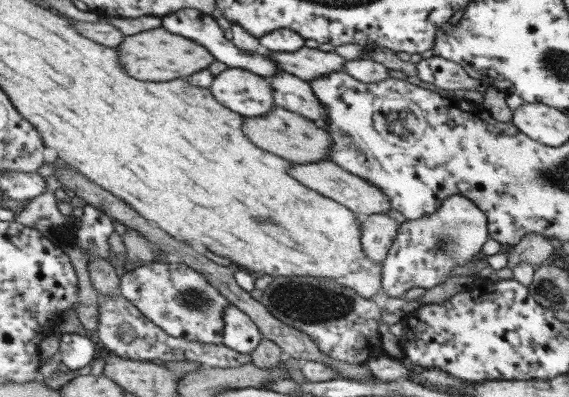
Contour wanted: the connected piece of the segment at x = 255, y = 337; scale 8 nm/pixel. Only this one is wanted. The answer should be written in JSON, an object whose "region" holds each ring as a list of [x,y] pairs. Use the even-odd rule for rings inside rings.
{"region":[[[230,304],[223,313],[223,344],[241,354],[253,352],[262,339],[258,326],[240,308]]]}

